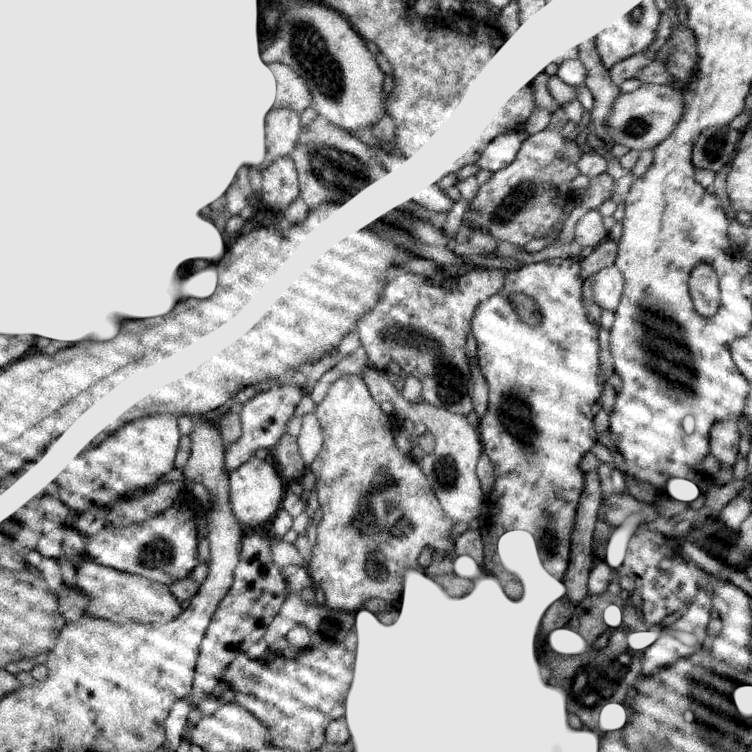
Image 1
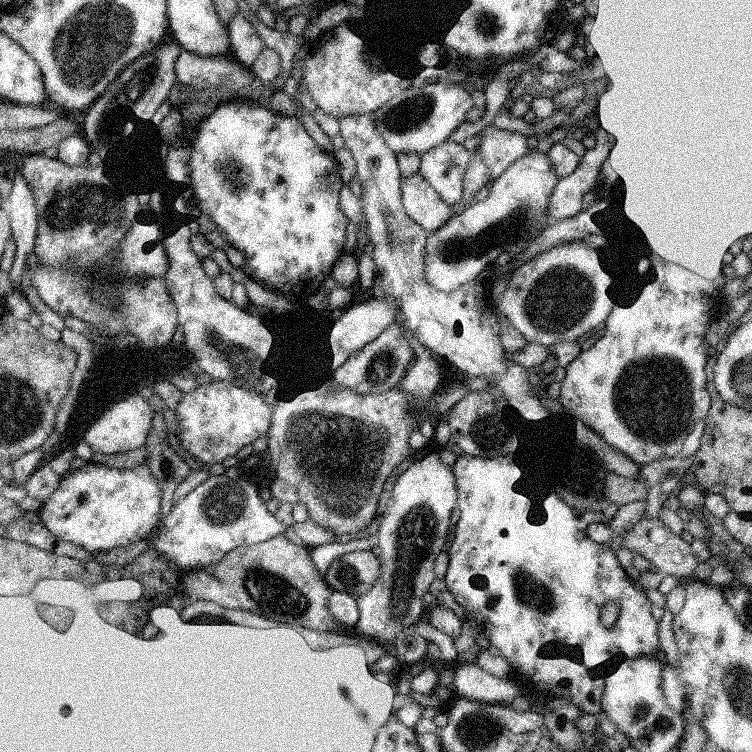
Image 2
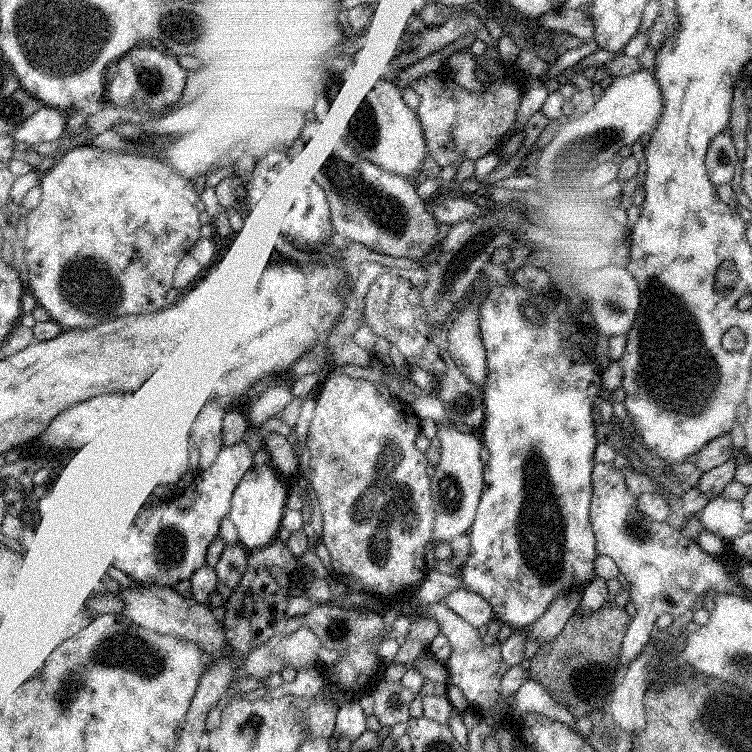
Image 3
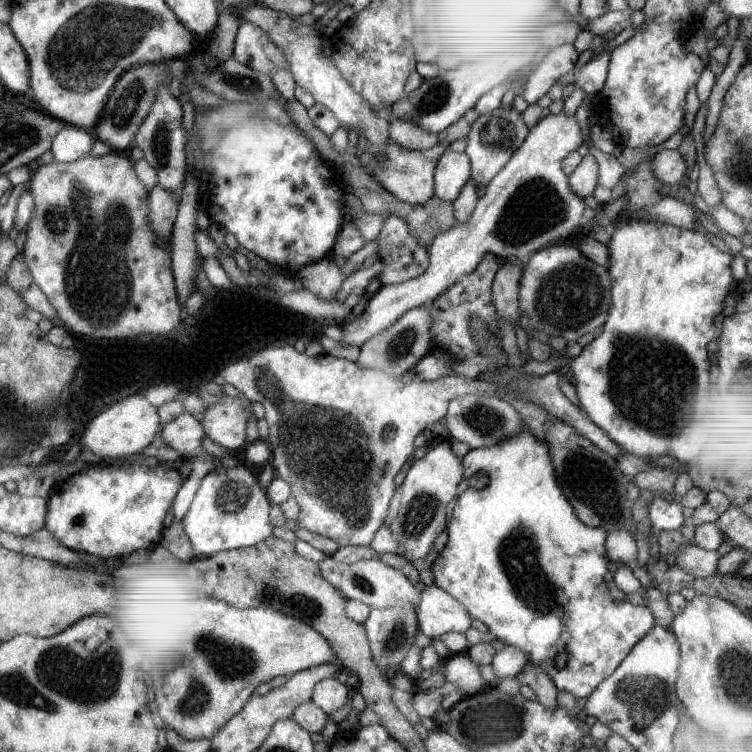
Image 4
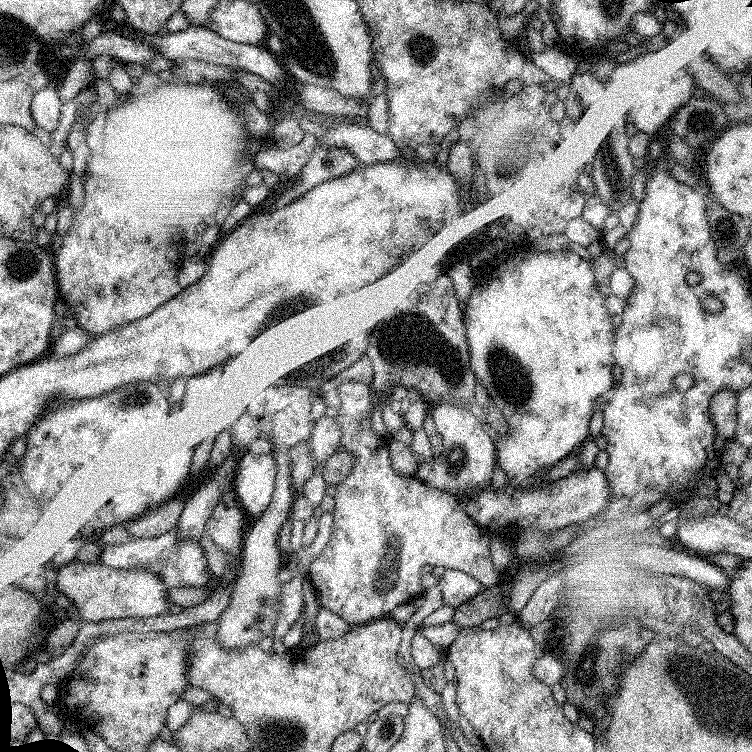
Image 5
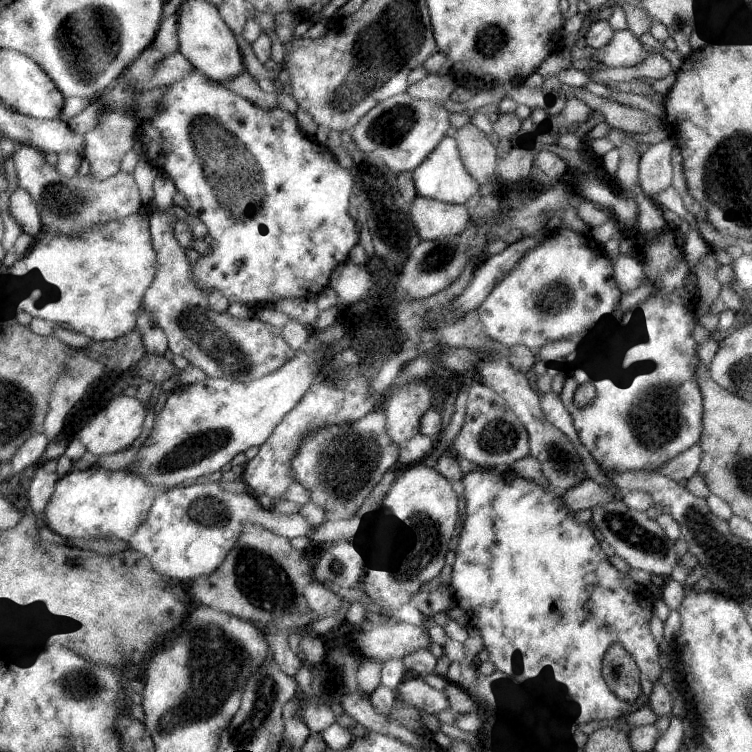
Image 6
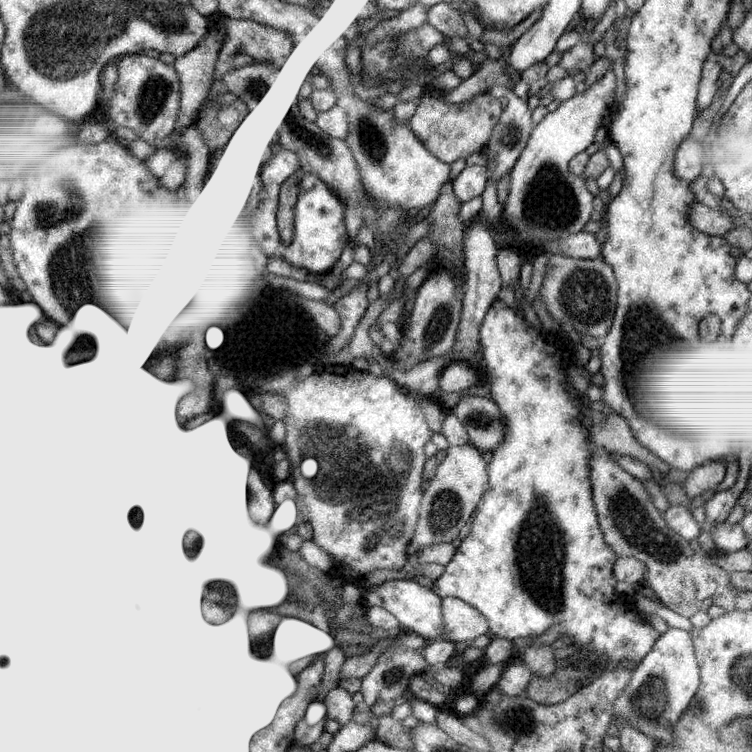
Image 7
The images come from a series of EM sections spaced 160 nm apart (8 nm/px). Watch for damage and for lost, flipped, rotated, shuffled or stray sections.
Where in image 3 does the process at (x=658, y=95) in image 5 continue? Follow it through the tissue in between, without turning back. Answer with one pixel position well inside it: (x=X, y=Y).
(x=632, y=105)

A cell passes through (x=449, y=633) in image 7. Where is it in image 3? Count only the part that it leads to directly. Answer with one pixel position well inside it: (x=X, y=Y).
(x=467, y=604)

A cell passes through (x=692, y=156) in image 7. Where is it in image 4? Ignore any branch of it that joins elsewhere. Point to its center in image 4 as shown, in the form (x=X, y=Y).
(x=670, y=165)

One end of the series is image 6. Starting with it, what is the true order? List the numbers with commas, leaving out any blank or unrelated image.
6, 2, 4, 7, 3, 1, 5

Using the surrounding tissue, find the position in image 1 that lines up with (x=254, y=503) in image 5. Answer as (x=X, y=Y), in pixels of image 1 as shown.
(x=256, y=504)

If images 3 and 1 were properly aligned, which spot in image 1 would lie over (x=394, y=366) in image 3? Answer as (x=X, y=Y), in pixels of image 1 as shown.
(x=389, y=367)

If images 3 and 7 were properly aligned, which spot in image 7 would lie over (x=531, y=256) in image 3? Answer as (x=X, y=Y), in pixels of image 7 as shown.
(x=524, y=252)

